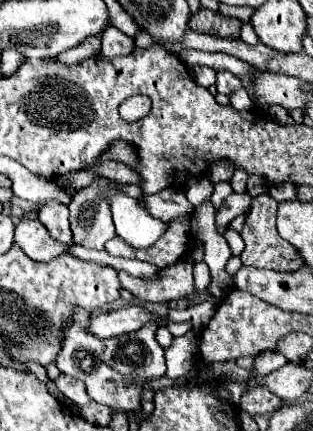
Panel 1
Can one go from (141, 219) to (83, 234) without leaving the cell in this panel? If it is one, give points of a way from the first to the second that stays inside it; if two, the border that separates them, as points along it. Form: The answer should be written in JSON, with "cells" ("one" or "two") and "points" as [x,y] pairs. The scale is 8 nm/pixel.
{"cells":"two","points":[[106,194],[107,198],[110,199],[109,204],[112,212],[112,217],[114,220],[114,225],[116,226],[117,236]]}

